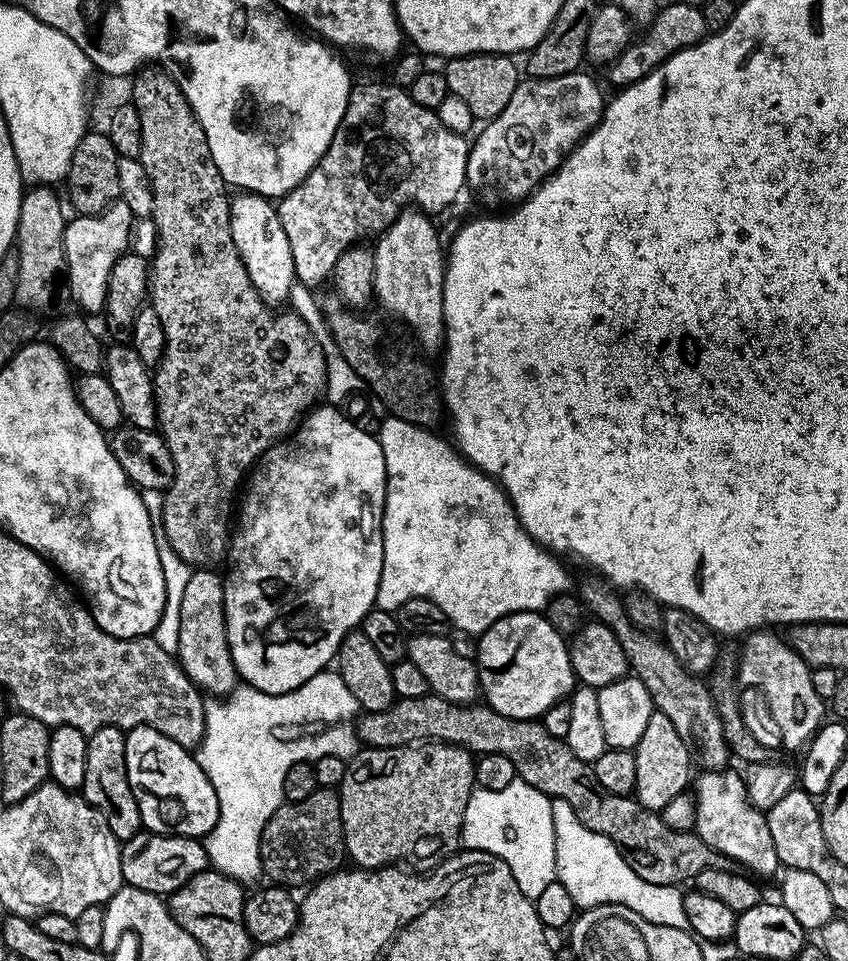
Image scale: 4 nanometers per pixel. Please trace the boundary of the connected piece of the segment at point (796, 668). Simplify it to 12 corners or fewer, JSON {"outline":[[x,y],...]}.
{"outline":[[775,631],[743,637],[752,733],[800,750],[825,719],[810,665]]}

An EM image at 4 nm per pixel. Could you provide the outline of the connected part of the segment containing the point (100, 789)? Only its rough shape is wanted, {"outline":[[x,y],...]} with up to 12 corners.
{"outline":[[126,732],[88,736],[82,795],[122,842],[142,831]]}

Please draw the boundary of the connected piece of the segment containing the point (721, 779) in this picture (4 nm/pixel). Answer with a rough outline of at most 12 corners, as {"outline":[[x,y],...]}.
{"outline":[[739,771],[694,780],[695,833],[753,877],[781,867]]}

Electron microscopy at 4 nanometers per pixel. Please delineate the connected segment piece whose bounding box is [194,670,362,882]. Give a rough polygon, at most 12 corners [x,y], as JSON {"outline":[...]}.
{"outline":[[339,671],[204,706],[213,869],[261,879],[286,770],[358,751]]}

